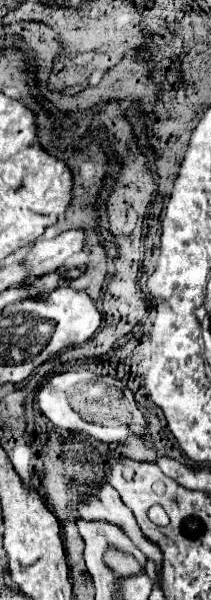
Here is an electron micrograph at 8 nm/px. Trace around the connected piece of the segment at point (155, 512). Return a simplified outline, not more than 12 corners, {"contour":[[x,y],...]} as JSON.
{"contour":[[160,505],[150,507],[148,517],[156,525],[168,525]]}

